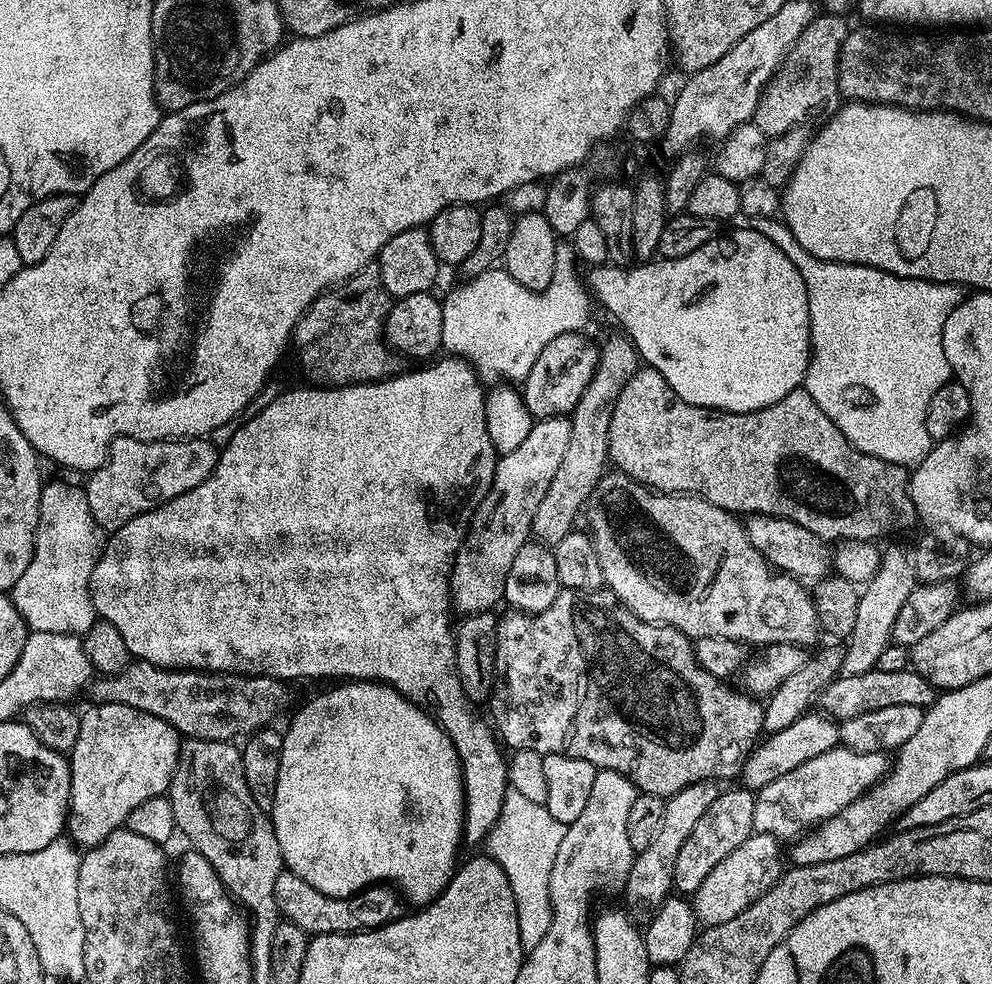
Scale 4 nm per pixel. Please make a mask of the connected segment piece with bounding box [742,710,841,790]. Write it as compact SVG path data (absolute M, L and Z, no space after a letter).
M816 711L805 712L786 729L771 733L757 743L742 765L743 787L749 790L764 788L770 782L774 782L774 778L790 774L790 770L802 766L802 762L810 762L810 758L818 758L818 754L826 754L826 750L835 748L841 743L841 725L823 711L820 711L821 713Z

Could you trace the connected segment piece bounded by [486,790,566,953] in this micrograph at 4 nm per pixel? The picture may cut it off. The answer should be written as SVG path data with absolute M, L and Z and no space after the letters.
M510 790L504 795L498 822L494 822L486 841L487 855L502 866L516 899L518 930L525 953L532 952L534 946L546 938L552 925L550 876L554 870L554 858L558 858L558 846L562 846L565 827L554 814L550 814L546 805Z

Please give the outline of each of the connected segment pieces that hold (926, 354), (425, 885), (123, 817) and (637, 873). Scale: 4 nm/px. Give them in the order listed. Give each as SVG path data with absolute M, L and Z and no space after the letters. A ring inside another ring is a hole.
M801 250L796 256L794 266L798 266L798 274L802 274L802 282L806 282L808 305L810 306L810 326L812 327L812 351L808 361L808 372L804 375L803 389L818 402L822 414L842 430L853 448L862 450L862 454L870 454L874 458L882 458L886 462L894 462L905 466L915 466L924 461L926 454L932 449L933 441L926 430L926 414L934 394L942 390L942 386L953 379L950 362L946 362L946 350L942 350L942 326L946 326L946 318L964 301L965 293L959 284L939 284L933 280L915 280L905 276L895 276L870 266L861 264L835 264L822 258L814 258L810 250Z
M370 680L337 684L340 684L337 688L332 688L329 692L306 701L301 706L300 713L289 722L288 728L283 729L282 766L278 766L278 790L274 794L270 819L274 826L274 834L278 838L278 846L282 850L285 869L298 874L298 878L302 878L305 882L310 882L314 890L322 890L322 894L355 896L365 888L380 886L387 882L399 889L407 903L409 900L410 903L416 904L412 906L430 904L442 894L444 887L452 880L452 873L458 867L456 851L459 850L460 844L462 845L464 830L464 776L460 773L458 754L452 749L450 738L437 724L436 719L425 709L407 700L398 689L391 688L383 682ZM404 788L406 788L406 794L410 796L408 804L402 804L404 800L398 798L398 794L404 794Z
M97 703L92 707L96 708L90 709L88 713L85 711L80 717L78 742L74 742L70 753L72 785L66 821L67 839L84 850L98 846L110 838L114 830L125 827L132 811L142 806L142 802L167 793L178 766L182 743L182 737L174 730L174 726L162 718L156 718L154 714L134 710L134 706L125 704Z
M703 780L694 786L686 786L686 790L678 790L678 794L665 799L662 827L658 829L657 836L650 841L650 846L646 846L646 850L635 853L628 879L622 885L623 905L637 925L648 925L668 897L673 895L674 858L678 858L686 838L690 838L690 834L694 831L698 818L706 814L710 802L714 802L714 798L718 798L720 793L721 789L713 781Z

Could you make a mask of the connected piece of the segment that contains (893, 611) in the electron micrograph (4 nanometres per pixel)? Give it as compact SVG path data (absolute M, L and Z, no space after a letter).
M887 548L881 553L879 570L874 578L865 585L858 604L858 618L854 626L853 637L846 646L846 652L840 664L840 674L854 677L855 674L871 672L878 658L893 641L892 634L898 613L903 603L917 587L915 555L911 549Z

